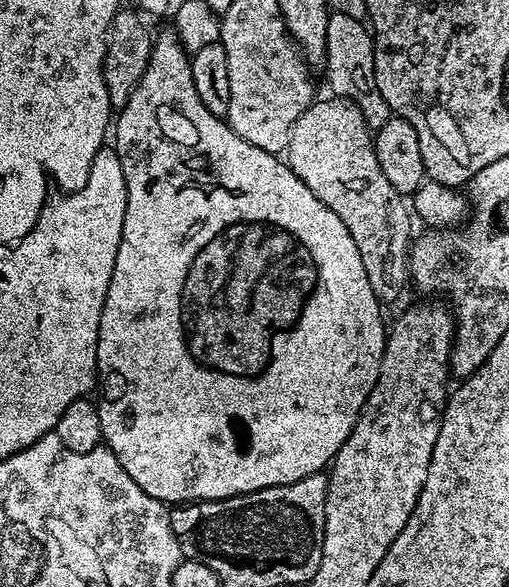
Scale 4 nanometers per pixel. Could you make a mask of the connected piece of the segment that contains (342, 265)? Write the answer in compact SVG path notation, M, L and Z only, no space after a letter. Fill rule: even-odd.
M168 31L161 37L157 36L152 43L152 54L148 60L146 71L134 87L130 99L121 107L114 117L114 137L116 133L116 142L114 148L118 159L122 163L122 175L126 179L126 219L122 223L122 239L118 247L118 255L114 259L114 271L110 275L110 287L106 291L106 303L102 307L102 319L100 320L100 330L98 331L98 351L96 352L96 371L98 374L98 389L100 385L100 397L98 396L98 419L102 419L103 444L122 463L122 471L146 491L154 499L165 503L172 501L184 501L183 503L199 503L201 501L221 501L227 497L237 497L243 493L253 493L266 487L278 487L279 485L289 485L298 479L306 479L310 475L321 472L336 456L336 452L346 443L350 431L354 431L354 423L360 418L364 411L364 404L374 391L374 383L378 383L378 375L382 367L382 355L384 354L384 343L386 340L386 321L380 314L382 302L374 295L374 287L370 287L370 279L366 279L366 267L362 267L362 255L358 255L358 243L354 243L354 235L346 231L346 223L294 175L294 171L288 166L287 160L281 159L277 154L270 151L262 151L262 147L254 147L254 143L246 143L229 127L227 120L223 117L210 115L206 111L202 99L198 99L198 91L194 91L194 75L192 74L192 59L186 50L182 47L179 37L175 32Z

